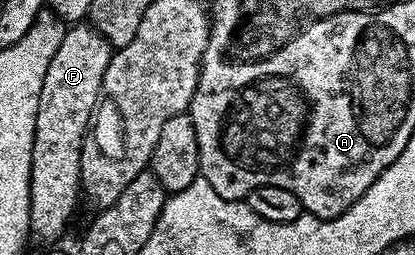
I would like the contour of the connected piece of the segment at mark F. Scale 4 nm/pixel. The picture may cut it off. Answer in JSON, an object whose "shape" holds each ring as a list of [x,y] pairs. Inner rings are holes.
{"shape":[[[71,25],[64,30],[61,45],[57,45],[49,69],[45,69],[35,122],[29,185],[31,231],[43,239],[57,238],[66,229],[75,202],[80,202],[83,140],[88,138],[89,124],[101,99],[103,74],[112,54],[111,44],[94,27]]]}

